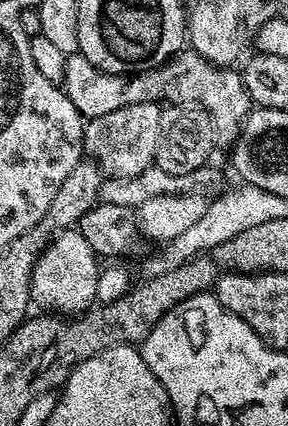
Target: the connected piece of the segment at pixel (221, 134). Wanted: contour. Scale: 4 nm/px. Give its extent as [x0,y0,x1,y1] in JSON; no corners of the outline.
[62,50,252,146]

